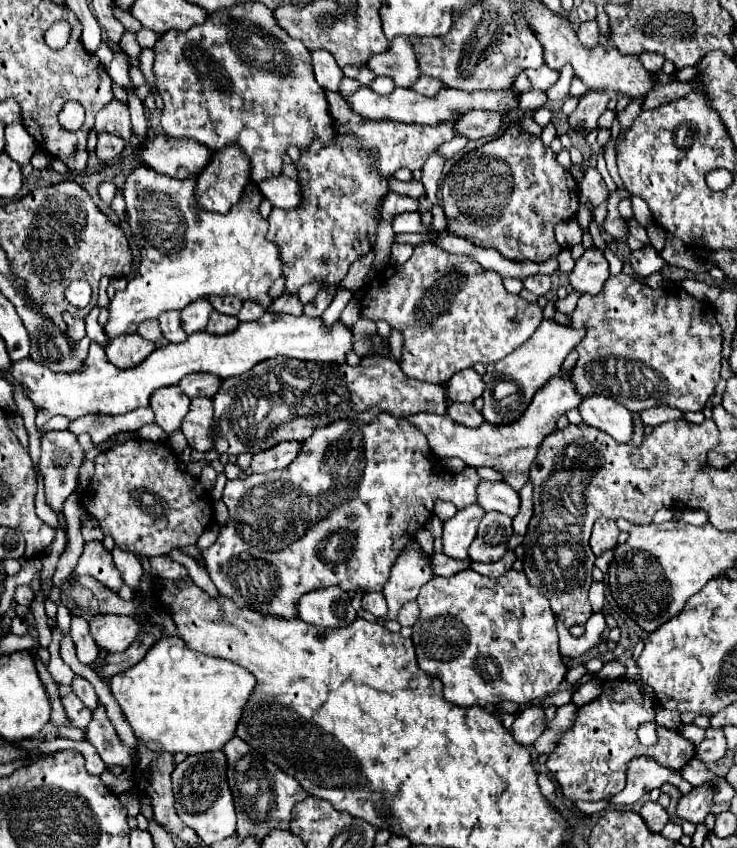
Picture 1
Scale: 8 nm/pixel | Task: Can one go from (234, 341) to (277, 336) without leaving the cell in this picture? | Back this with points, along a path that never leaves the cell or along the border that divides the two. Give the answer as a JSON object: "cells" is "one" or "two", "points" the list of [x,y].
{"cells":"one","points":[[256,342]]}

